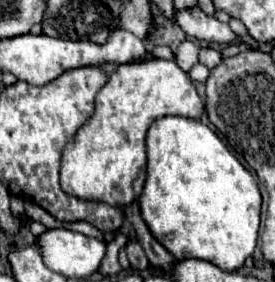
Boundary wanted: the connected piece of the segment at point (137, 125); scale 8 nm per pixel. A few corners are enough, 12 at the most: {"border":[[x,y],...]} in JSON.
{"border":[[175,60],[117,66],[67,142],[61,188],[125,210],[145,134],[199,118]]}

